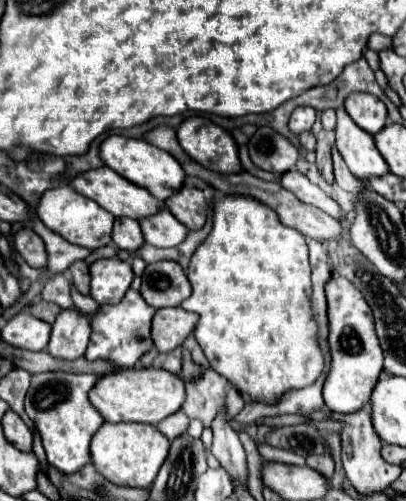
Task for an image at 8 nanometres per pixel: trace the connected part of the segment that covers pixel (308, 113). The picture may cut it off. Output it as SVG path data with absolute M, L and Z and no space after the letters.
M298 106L298 108L292 112L292 116L290 116L288 128L290 128L294 134L300 134L300 132L312 128L314 118L316 118L316 110L314 110L314 108L310 108L310 106Z

